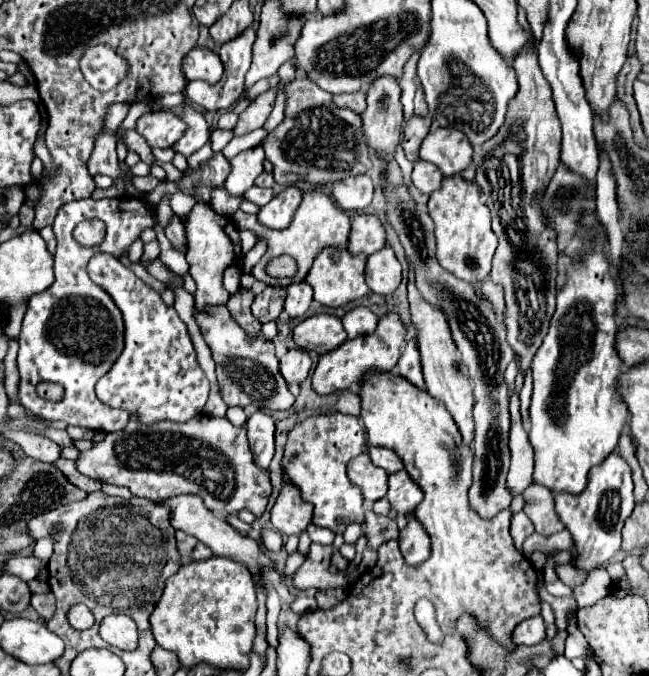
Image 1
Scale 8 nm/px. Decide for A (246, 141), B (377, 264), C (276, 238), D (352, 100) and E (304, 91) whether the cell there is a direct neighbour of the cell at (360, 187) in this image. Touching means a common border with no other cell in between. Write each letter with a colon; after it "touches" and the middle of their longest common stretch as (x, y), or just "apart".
A: apart
B: apart
C: touches (339, 206)
D: apart
E: touches (348, 176)

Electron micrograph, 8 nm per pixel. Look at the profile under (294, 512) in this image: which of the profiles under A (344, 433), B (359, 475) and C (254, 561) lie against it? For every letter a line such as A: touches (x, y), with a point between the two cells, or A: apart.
A: touches (303, 499)
B: apart
C: apart

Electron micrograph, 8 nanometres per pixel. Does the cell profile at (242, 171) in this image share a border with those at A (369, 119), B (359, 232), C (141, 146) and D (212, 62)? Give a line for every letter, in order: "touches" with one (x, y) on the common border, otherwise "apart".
A: apart
B: apart
C: apart
D: apart

